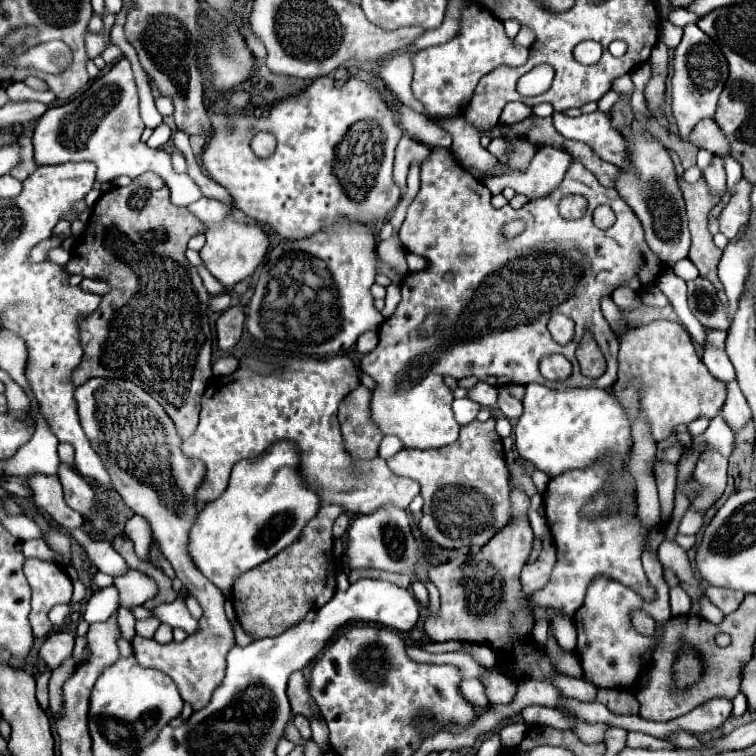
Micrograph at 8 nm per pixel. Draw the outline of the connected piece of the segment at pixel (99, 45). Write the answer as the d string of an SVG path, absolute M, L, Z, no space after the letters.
M87 34L85 44L87 44L87 54L89 54L89 58L93 60L95 56L101 56L101 52L103 52L107 46L111 46L111 44L113 44L113 40L111 40L111 36Z

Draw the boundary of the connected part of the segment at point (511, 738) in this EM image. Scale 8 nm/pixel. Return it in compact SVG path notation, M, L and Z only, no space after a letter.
M511 722L507 726L501 728L501 742L505 748L511 748L511 746L519 746L521 740L525 738L525 730L527 730L527 724L525 722Z

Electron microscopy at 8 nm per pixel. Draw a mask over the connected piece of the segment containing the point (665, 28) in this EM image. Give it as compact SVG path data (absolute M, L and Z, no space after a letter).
M669 20L661 24L661 40L667 48L675 48L681 42L681 38L683 38L683 28L671 24Z

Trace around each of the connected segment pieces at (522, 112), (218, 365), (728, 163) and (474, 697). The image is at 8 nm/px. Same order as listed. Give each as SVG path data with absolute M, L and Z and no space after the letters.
M509 102L503 108L499 122L505 124L505 126L509 126L509 124L515 124L519 120L525 120L527 116L531 116L531 108L527 108L523 102Z
M221 356L215 364L213 364L213 374L219 376L219 374L233 374L233 370L239 368L239 362L237 358L233 356Z
M725 156L725 170L727 170L727 186L729 186L729 192L733 190L733 186L741 180L741 164L731 158L731 156Z
M463 680L461 682L461 694L469 704L473 704L477 710L489 706L489 700L485 696L485 686L479 680Z

